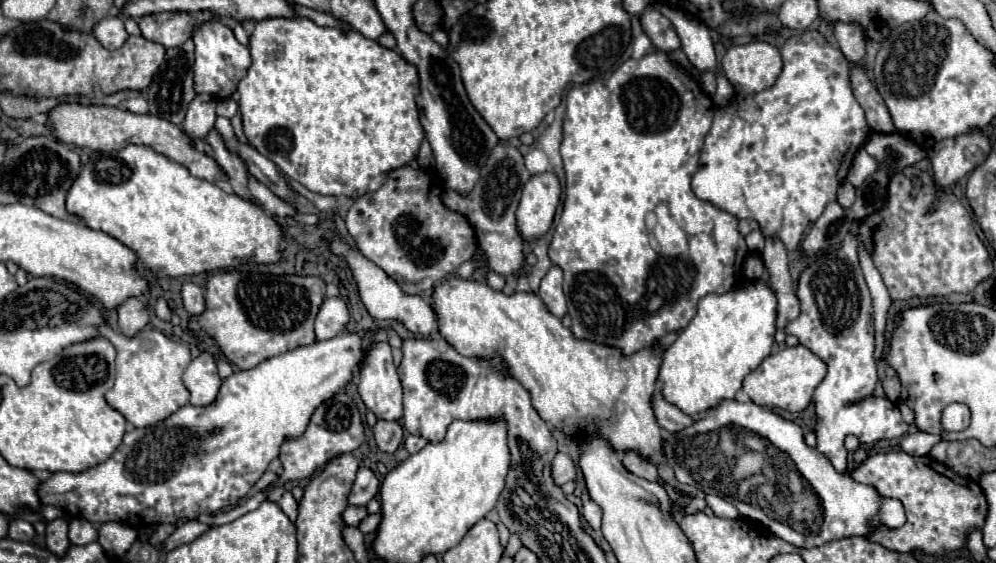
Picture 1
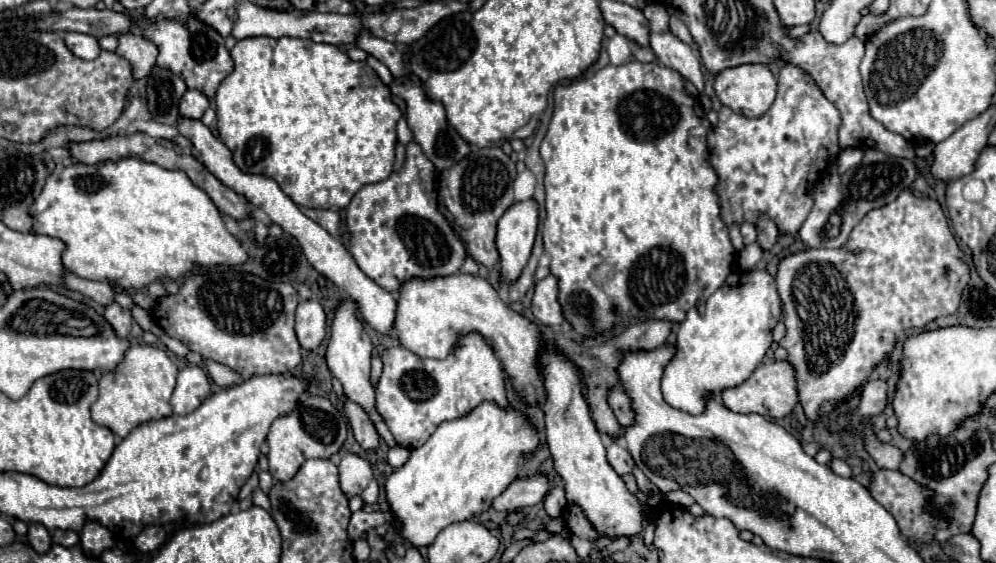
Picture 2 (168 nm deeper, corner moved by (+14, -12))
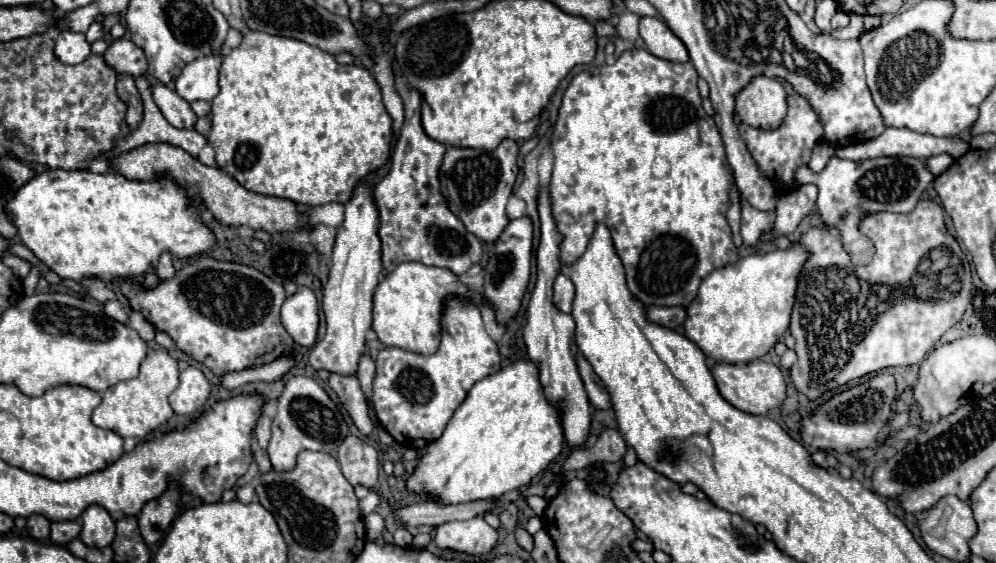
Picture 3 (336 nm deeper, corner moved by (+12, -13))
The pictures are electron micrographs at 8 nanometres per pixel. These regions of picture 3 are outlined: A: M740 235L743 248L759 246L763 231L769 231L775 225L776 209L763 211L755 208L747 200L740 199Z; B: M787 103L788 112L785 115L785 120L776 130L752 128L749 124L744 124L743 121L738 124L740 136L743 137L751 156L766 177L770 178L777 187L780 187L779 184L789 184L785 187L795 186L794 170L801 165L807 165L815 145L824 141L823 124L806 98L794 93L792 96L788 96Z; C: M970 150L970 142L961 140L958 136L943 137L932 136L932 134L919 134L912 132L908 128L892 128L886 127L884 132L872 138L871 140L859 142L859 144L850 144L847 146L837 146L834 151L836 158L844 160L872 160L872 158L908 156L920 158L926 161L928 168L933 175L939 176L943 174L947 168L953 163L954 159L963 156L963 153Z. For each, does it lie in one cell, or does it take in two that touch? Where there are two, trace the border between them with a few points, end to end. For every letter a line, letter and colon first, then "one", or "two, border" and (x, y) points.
A: one
B: one
C: two, border (954, 158), (948, 154), (937, 154), (931, 156), (926, 161)

